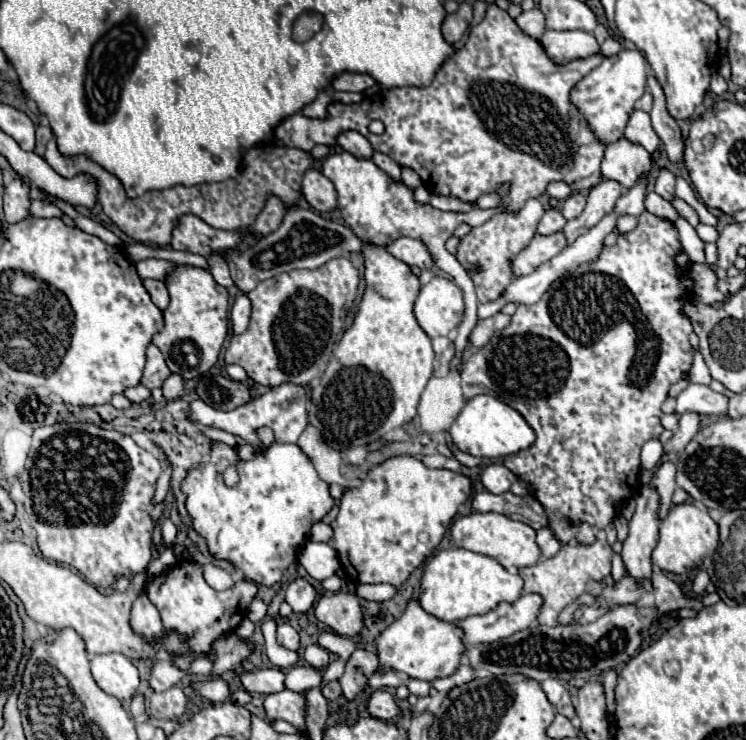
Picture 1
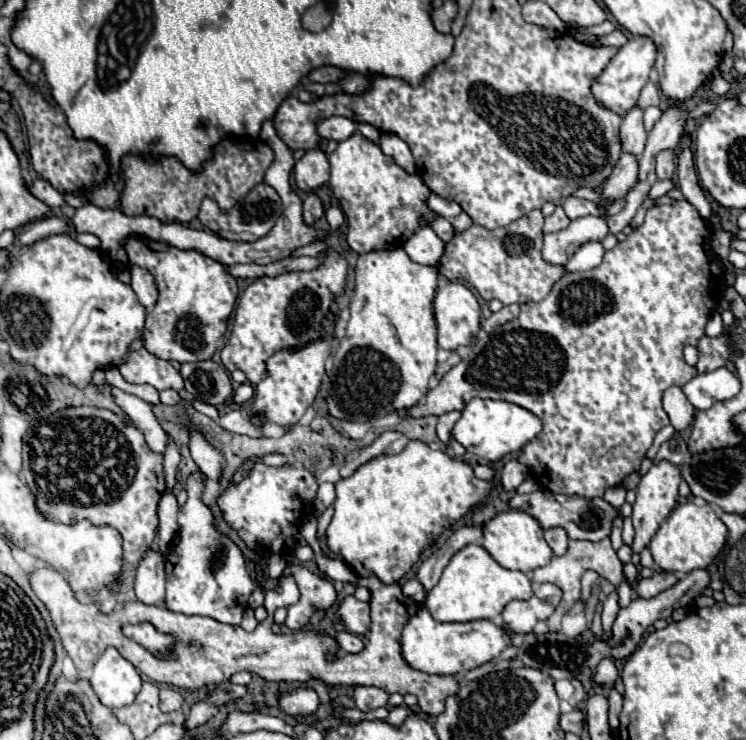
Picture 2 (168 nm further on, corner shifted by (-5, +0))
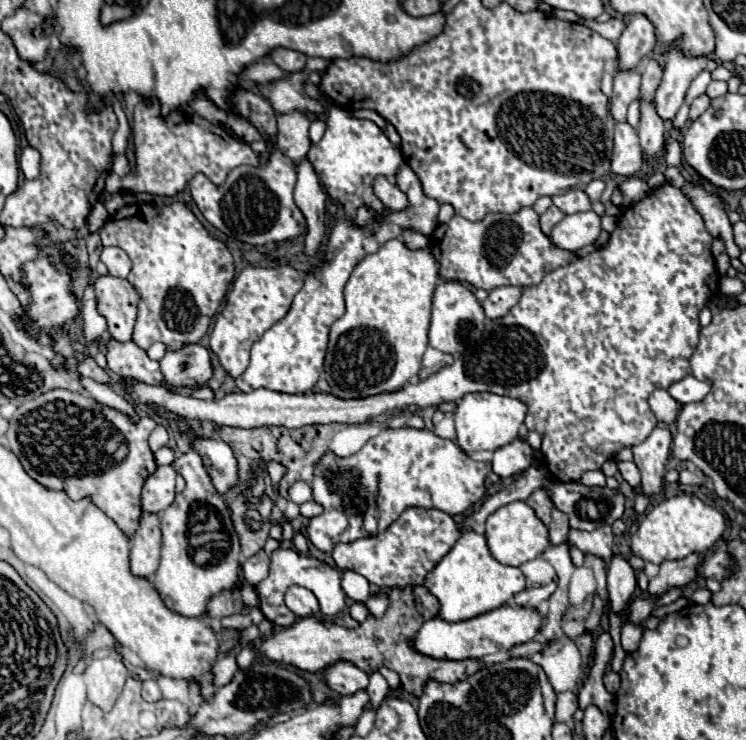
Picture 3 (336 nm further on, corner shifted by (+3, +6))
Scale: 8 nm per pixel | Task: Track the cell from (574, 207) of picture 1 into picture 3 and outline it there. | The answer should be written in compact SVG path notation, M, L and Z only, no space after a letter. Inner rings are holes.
M569 190L567 194L553 196L553 204L563 214L575 214L575 212L581 212L581 210L591 210L591 200L583 190Z

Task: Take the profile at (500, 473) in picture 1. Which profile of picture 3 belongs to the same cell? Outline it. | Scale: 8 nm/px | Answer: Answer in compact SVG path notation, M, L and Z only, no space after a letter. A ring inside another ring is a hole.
M517 438L511 444L493 452L493 472L501 478L509 478L517 472L527 470L533 464L533 450L527 440Z

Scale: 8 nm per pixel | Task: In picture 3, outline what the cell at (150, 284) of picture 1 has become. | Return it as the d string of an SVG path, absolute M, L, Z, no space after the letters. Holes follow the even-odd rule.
M113 246L111 248L103 248L99 258L109 268L111 276L127 278L129 270L131 270L131 260L129 260L129 256L121 248L113 248Z

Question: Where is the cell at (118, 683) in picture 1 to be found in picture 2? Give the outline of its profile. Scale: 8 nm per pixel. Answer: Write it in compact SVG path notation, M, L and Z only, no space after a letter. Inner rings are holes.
M105 650L91 672L91 686L99 700L109 708L121 708L135 700L141 690L141 676L135 666L117 650Z

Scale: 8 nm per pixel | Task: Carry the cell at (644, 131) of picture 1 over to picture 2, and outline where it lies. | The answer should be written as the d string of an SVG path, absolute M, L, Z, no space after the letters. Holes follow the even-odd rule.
M655 106L645 108L643 122L645 122L645 130L647 130L647 132L649 132L649 130L653 130L653 126L655 126L655 122L657 122L657 118L661 118L661 110L659 110L659 108L655 108Z

